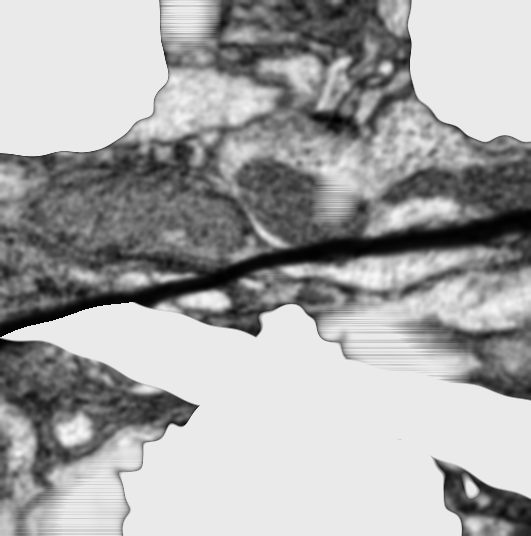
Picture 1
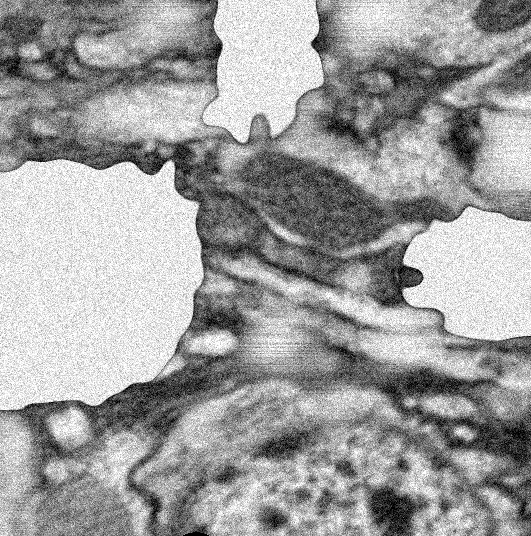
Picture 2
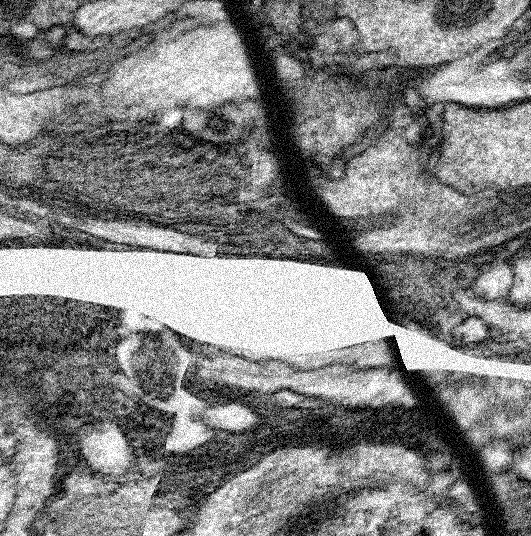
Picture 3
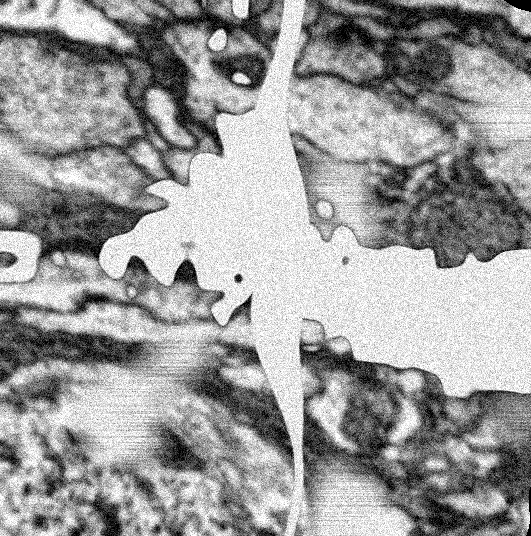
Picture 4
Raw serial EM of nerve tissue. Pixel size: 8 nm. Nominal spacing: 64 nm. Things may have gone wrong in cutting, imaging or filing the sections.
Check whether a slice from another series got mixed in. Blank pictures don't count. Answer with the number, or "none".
none

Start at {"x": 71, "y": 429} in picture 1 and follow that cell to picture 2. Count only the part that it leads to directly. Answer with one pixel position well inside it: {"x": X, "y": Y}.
{"x": 69, "y": 428}

